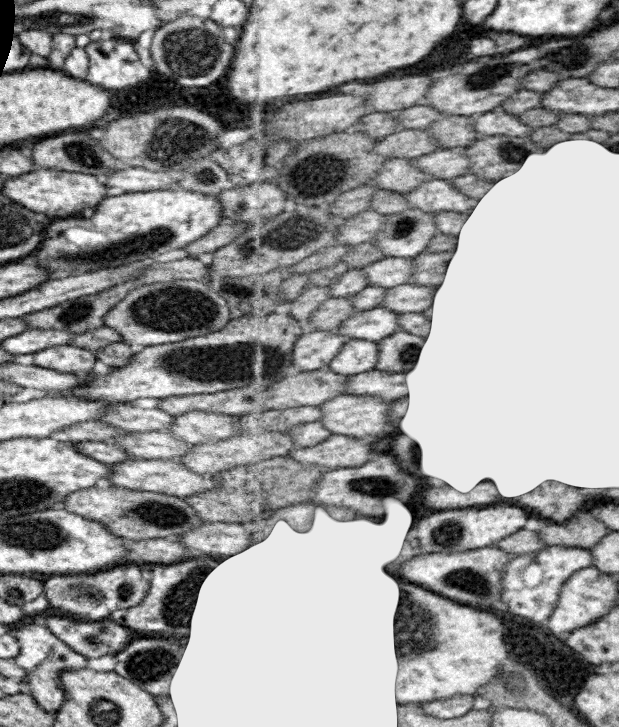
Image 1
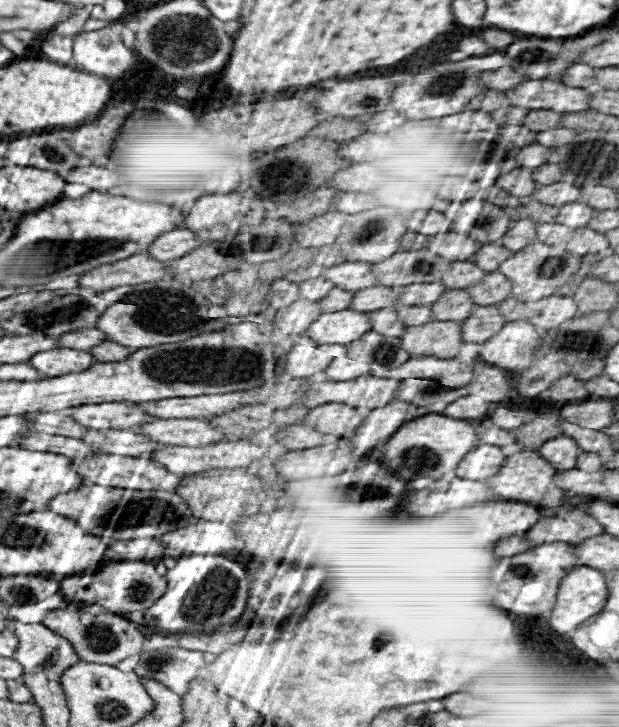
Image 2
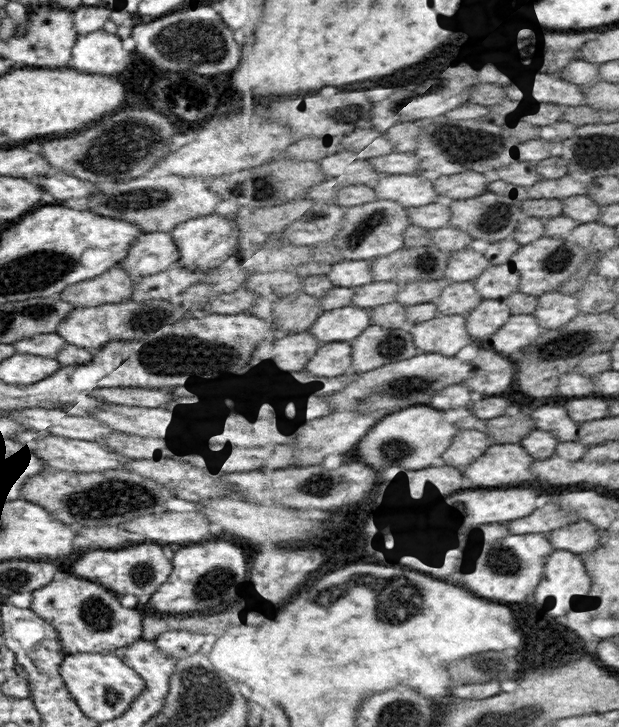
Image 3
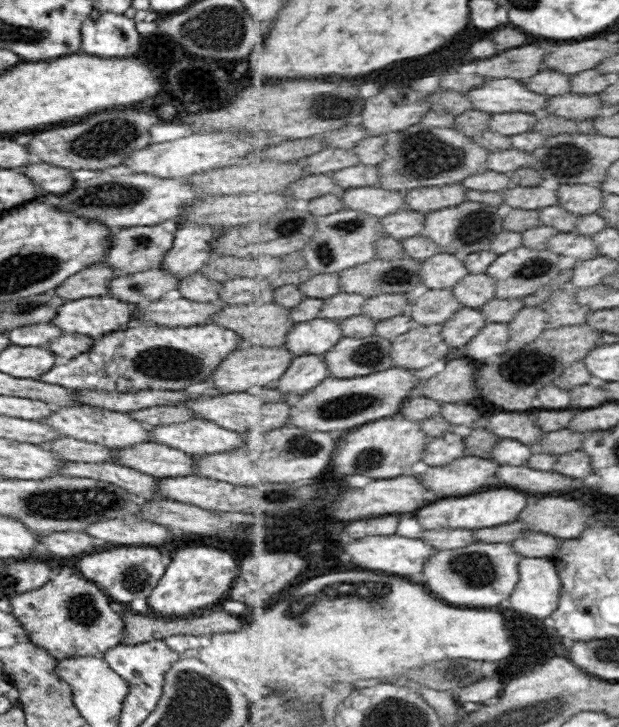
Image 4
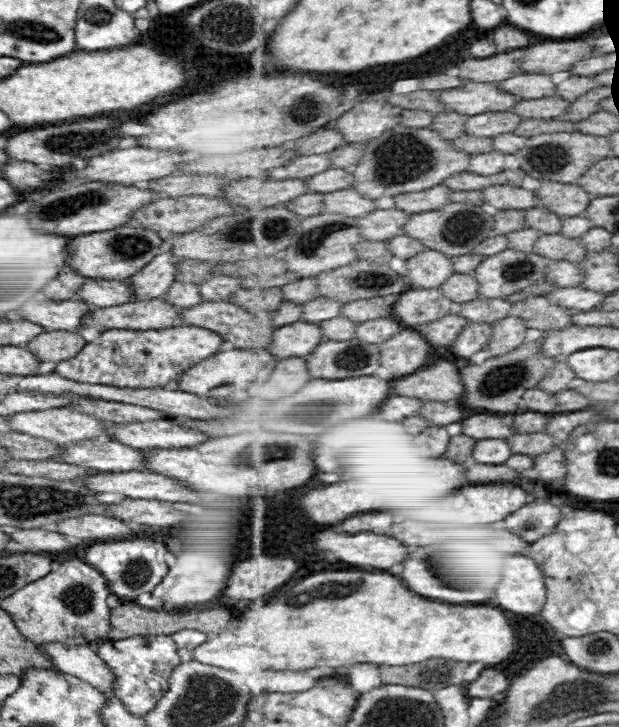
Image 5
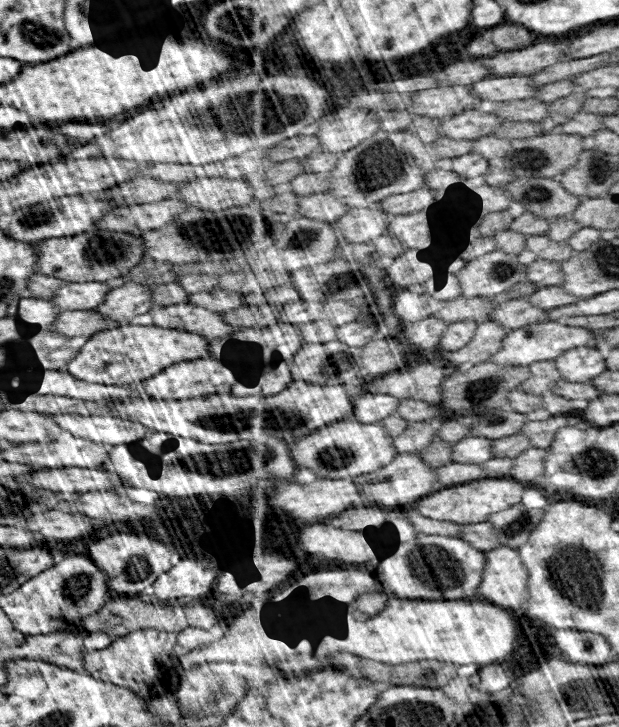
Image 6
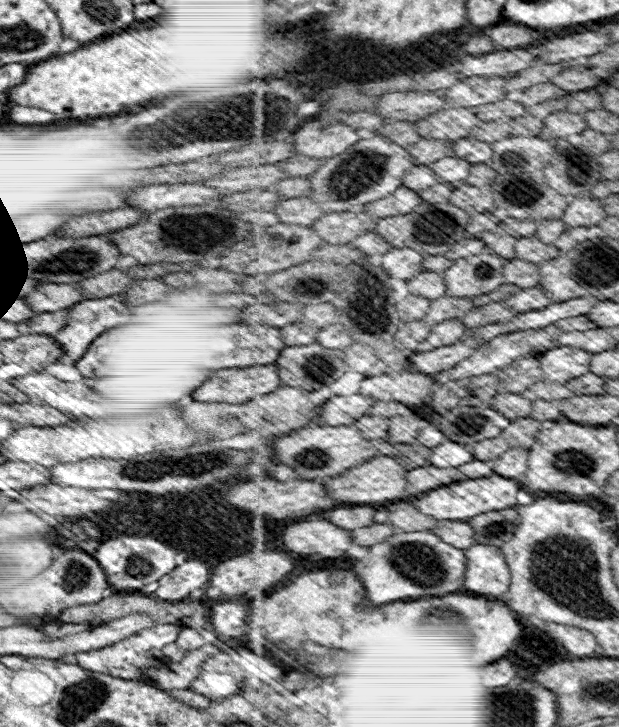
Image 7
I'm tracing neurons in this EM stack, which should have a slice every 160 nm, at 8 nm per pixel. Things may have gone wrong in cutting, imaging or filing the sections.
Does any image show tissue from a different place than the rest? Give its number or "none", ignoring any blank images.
none

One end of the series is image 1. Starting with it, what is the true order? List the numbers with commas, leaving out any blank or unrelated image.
1, 2, 3, 4, 5, 6, 7

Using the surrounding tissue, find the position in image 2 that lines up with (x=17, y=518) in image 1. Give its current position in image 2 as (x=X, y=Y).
(x=28, y=520)

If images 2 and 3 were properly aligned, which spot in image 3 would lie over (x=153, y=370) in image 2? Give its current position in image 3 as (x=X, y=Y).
(x=152, y=359)

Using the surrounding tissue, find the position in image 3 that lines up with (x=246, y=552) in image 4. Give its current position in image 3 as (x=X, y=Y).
(x=256, y=543)

